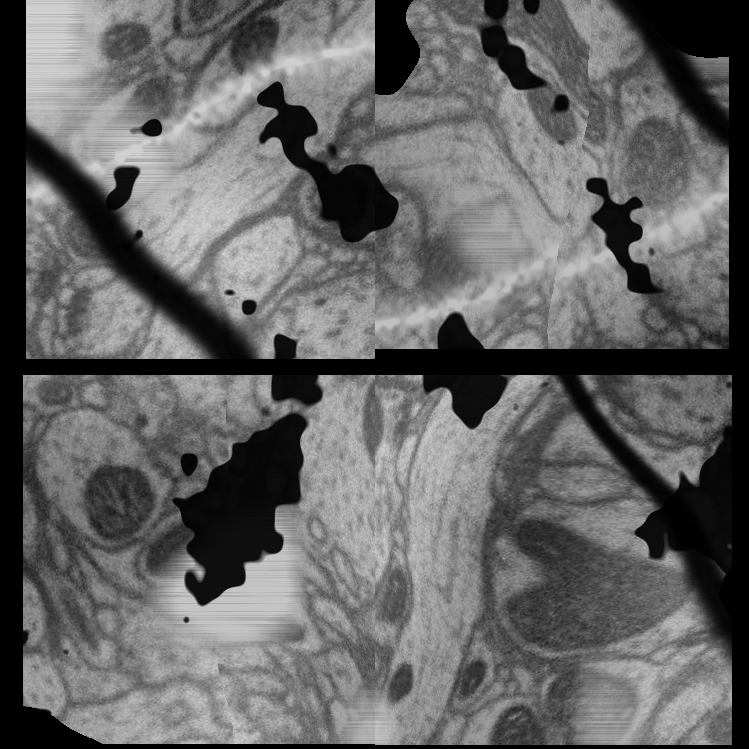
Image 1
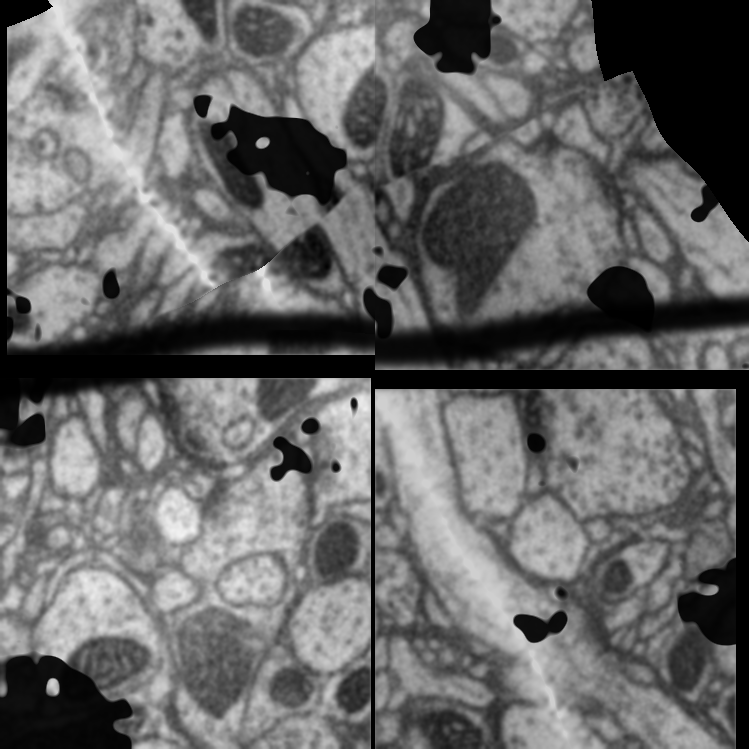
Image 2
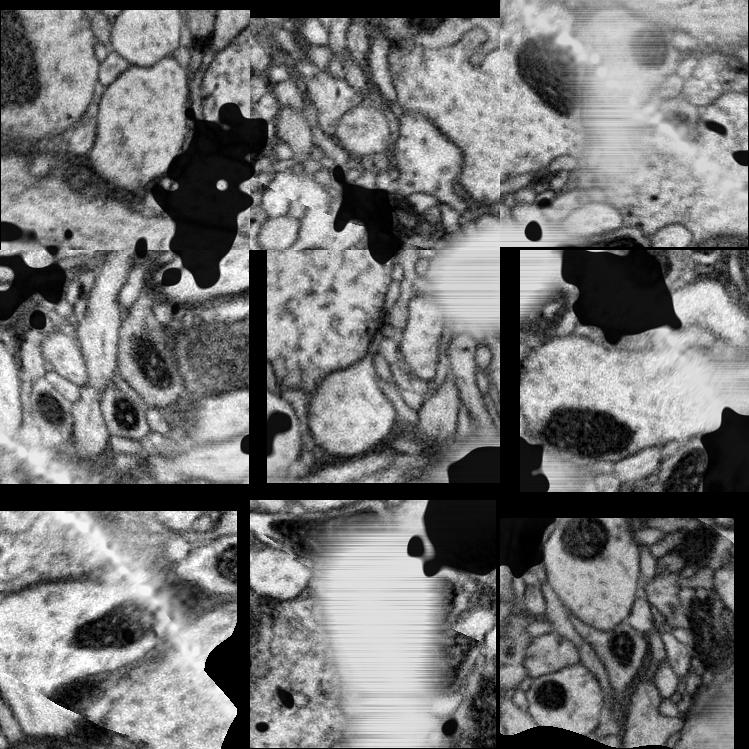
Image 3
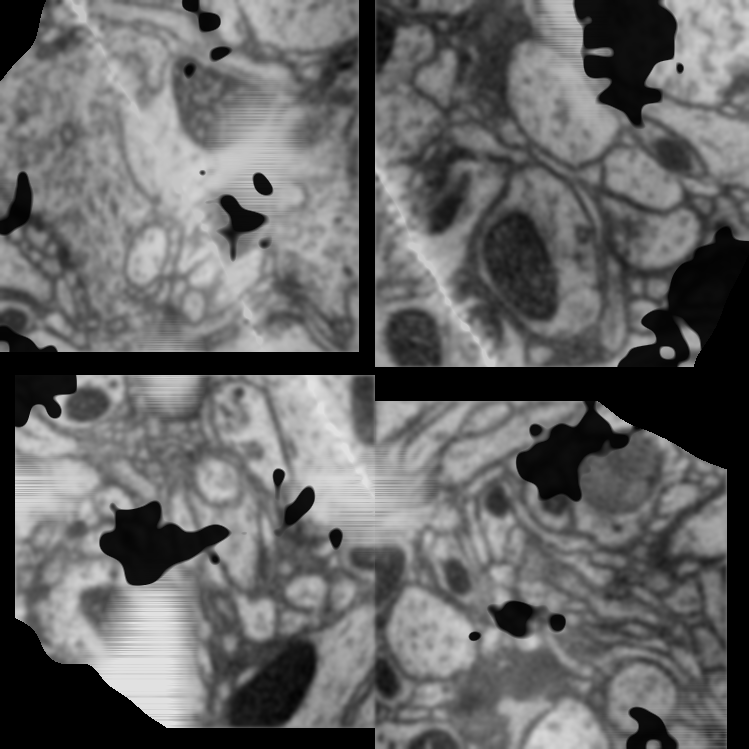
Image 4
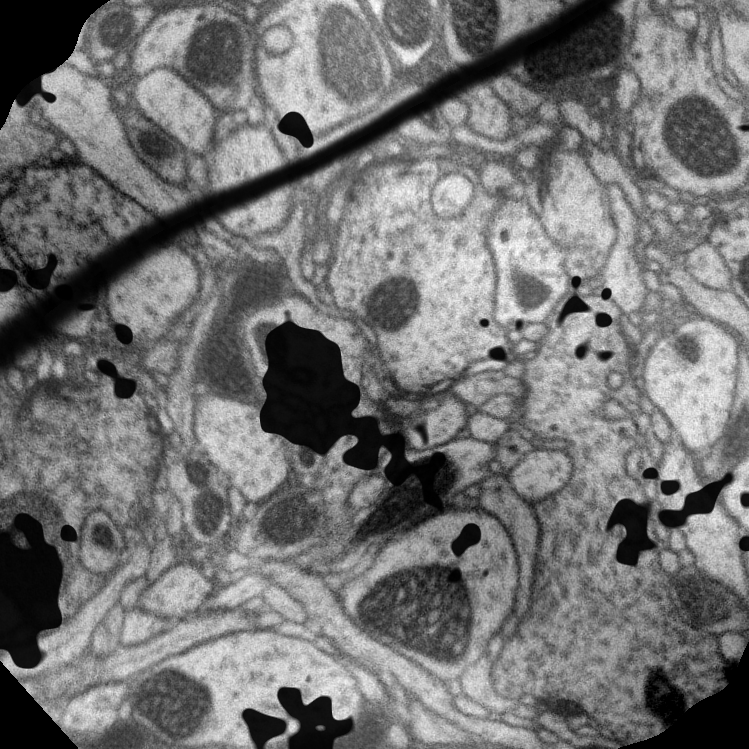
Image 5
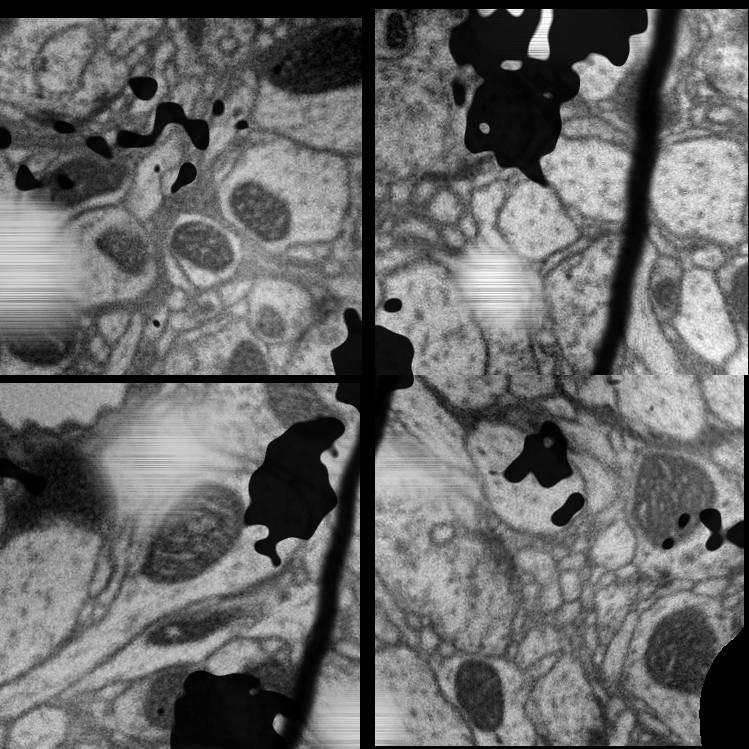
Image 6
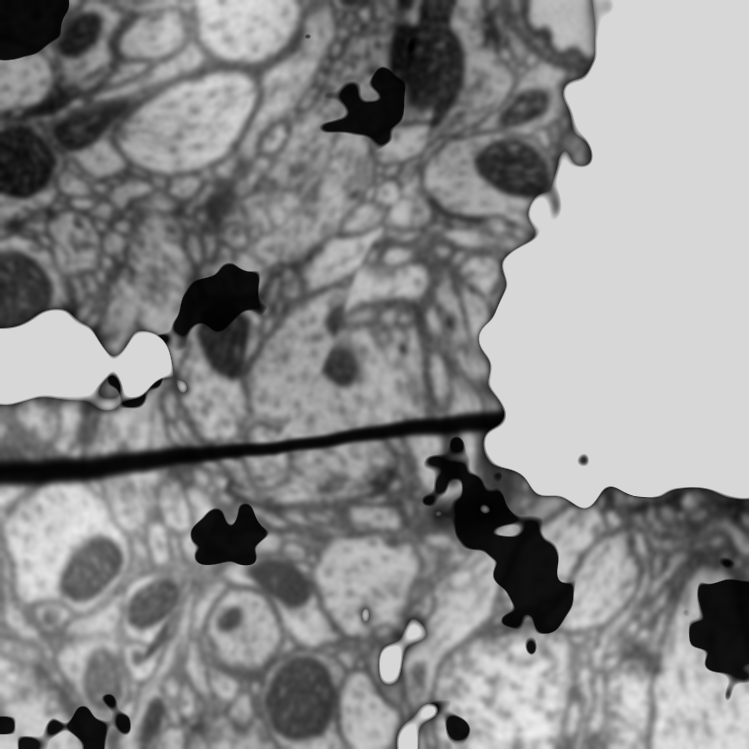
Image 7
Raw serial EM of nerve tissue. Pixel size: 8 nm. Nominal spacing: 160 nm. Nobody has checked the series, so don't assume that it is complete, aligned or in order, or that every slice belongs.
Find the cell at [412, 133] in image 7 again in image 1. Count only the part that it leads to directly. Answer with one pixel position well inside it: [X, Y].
[206, 405]

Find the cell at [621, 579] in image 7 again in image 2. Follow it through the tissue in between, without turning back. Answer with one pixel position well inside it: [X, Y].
[547, 538]

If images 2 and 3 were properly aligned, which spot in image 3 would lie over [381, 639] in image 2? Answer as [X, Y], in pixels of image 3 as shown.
[16, 361]

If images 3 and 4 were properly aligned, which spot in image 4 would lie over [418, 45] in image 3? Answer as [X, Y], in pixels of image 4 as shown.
[315, 525]

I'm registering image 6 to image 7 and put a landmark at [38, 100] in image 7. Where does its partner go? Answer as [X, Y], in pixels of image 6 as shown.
[642, 427]

